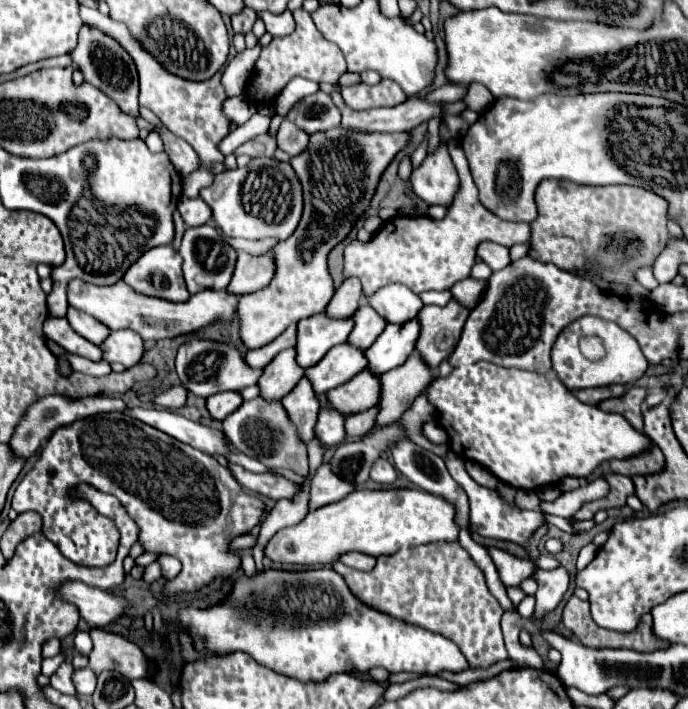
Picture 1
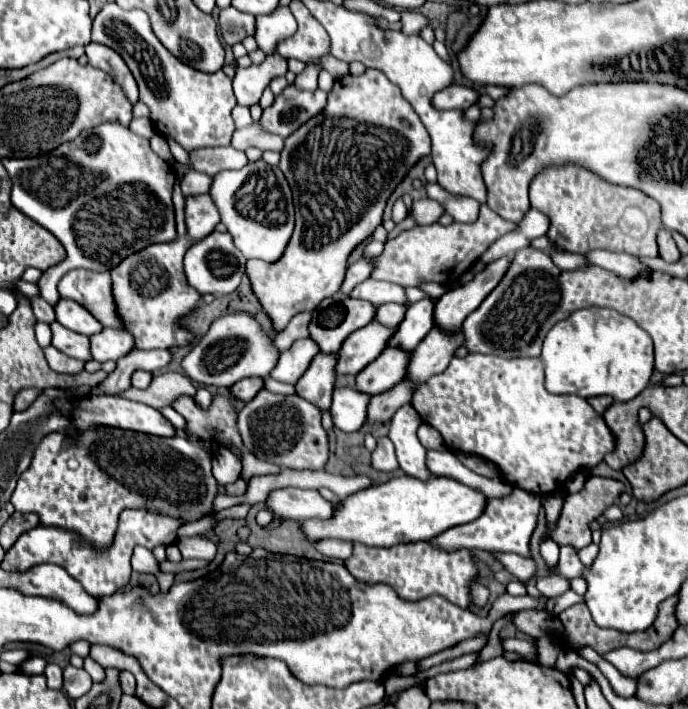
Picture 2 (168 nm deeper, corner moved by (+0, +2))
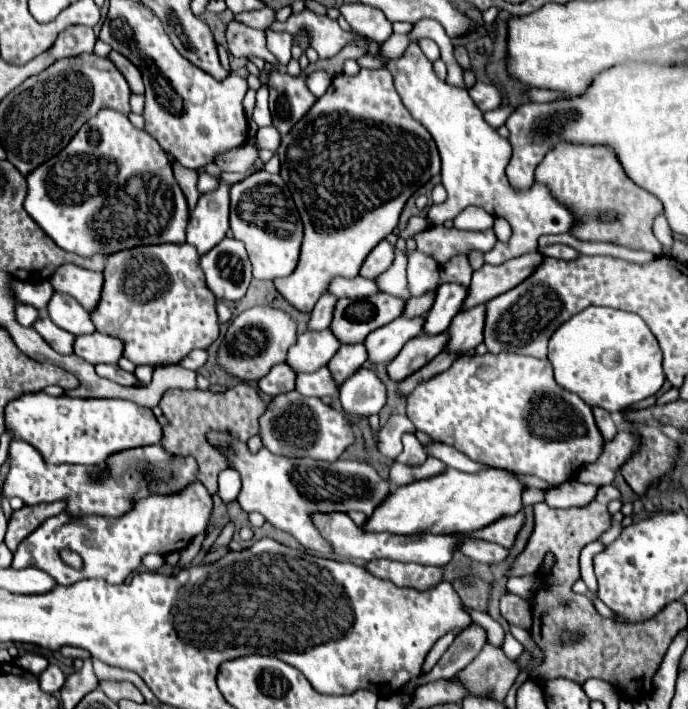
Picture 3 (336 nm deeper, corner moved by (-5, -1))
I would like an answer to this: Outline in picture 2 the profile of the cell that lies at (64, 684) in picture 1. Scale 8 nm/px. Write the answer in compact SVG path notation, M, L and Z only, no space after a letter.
M49 663L45 669L45 677L47 677L47 685L51 689L61 689L63 687L63 669L55 663Z

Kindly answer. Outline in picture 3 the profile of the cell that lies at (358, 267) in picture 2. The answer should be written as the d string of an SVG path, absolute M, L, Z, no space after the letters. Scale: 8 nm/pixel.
M382 240L364 260L362 268L360 268L360 276L362 278L370 278L374 280L376 276L380 276L382 272L386 272L390 268L390 264L394 262L394 246L388 240Z

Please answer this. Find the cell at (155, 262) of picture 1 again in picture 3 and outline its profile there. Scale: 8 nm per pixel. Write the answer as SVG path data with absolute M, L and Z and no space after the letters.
M158 244L138 246L126 252L114 252L106 258L104 286L98 300L98 308L90 312L90 318L98 332L120 338L124 342L124 358L150 366L178 364L196 348L208 348L220 336L220 324L216 314L216 296L206 288L206 278L198 264L200 254L190 244Z

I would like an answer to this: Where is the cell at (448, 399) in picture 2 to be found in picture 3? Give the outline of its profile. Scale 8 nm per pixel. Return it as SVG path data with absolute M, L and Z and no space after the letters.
M522 354L462 356L446 372L418 384L408 396L408 418L432 440L448 444L474 462L506 468L518 474L534 474L554 486L570 480L584 464L594 462L602 452L602 436L594 424L592 408L572 392L558 388L552 378L552 364Z

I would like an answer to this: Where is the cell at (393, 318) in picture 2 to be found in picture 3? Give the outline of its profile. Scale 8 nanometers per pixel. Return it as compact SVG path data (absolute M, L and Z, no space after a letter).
M430 290L418 298L410 298L406 302L406 310L404 310L404 316L408 318L414 318L414 316L426 316L426 312L432 308L434 304L434 296L436 296L436 290Z

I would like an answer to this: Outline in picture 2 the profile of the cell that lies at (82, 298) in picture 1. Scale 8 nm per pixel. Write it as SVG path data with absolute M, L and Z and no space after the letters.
M73 269L59 281L59 293L63 299L73 299L83 305L103 327L123 329L113 301L113 283L109 273Z

